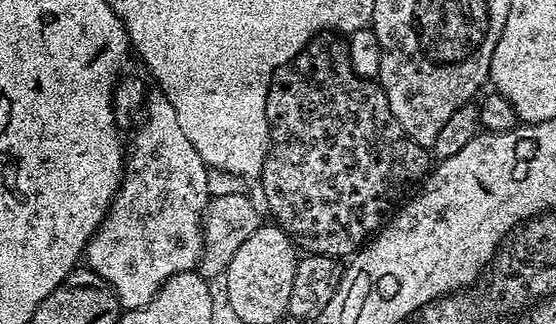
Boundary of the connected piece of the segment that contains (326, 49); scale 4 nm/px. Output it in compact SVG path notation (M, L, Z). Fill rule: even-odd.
M325 38L310 39L292 60L282 68L275 68L269 79L265 103L269 153L259 183L265 204L274 216L270 217L302 249L305 247L306 253L349 258L385 227L393 213L424 181L431 168L431 156L399 126L380 83L365 79L352 69L346 45L342 41L340 44L337 40L321 39Z

